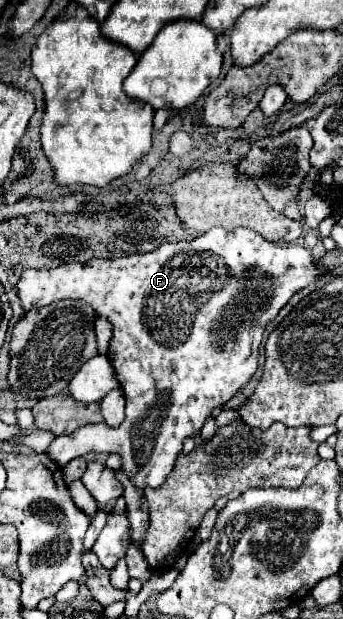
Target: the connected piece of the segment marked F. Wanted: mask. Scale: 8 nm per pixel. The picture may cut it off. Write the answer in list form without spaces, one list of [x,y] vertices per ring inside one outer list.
[[[213,227],[193,241],[163,243],[145,255],[91,259],[85,263],[71,261],[49,271],[23,271],[19,299],[25,311],[41,307],[43,301],[61,301],[69,297],[87,301],[99,315],[105,315],[111,321],[113,339],[107,357],[127,399],[125,419],[119,427],[85,425],[75,429],[73,435],[63,433],[53,439],[47,455],[57,461],[57,465],[65,467],[71,459],[89,453],[117,453],[121,457],[121,471],[135,485],[139,497],[145,495],[147,487],[161,487],[183,449],[183,441],[195,437],[205,419],[235,397],[235,393],[255,375],[259,345],[267,323],[277,317],[281,307],[297,291],[327,273],[319,269],[317,263],[313,253],[301,245],[273,245],[245,227],[231,231]]]

